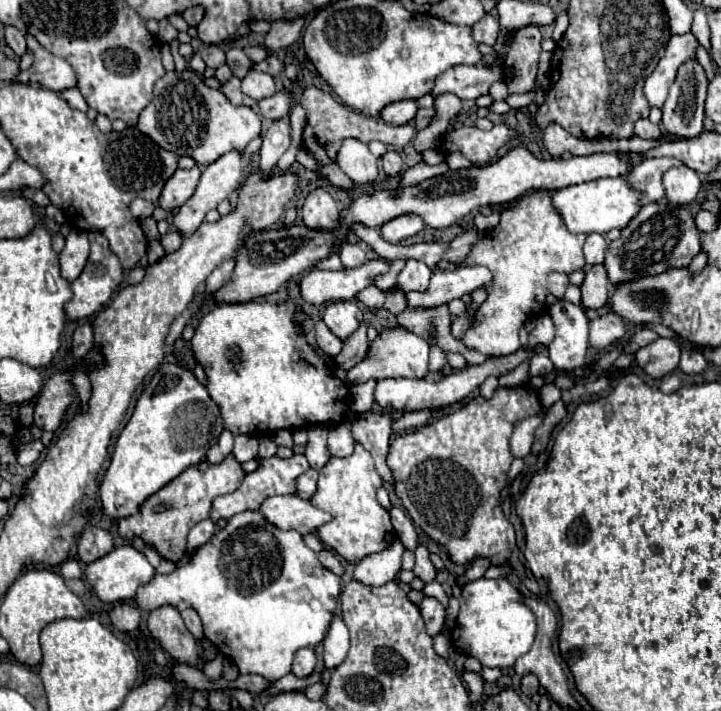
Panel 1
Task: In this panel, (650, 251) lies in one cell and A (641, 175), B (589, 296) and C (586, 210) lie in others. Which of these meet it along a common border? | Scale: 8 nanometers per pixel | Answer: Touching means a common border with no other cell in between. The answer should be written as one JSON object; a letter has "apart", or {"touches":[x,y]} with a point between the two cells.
{"A":{"touches":[653,202]},"B":{"touches":[606,273]},"C":{"touches":[632,219]}}

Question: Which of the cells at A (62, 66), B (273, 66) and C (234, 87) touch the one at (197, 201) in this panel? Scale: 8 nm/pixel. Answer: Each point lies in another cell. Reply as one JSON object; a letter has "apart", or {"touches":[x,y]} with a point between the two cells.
{"A":"apart","B":"apart","C":"apart"}

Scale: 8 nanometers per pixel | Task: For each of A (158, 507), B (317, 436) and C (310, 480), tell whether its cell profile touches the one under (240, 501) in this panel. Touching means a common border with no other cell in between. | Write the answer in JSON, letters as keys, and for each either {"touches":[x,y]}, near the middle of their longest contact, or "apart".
{"A":{"touches":[225,494]},"B":{"touches":[306,458]},"C":{"touches":[297,479]}}

